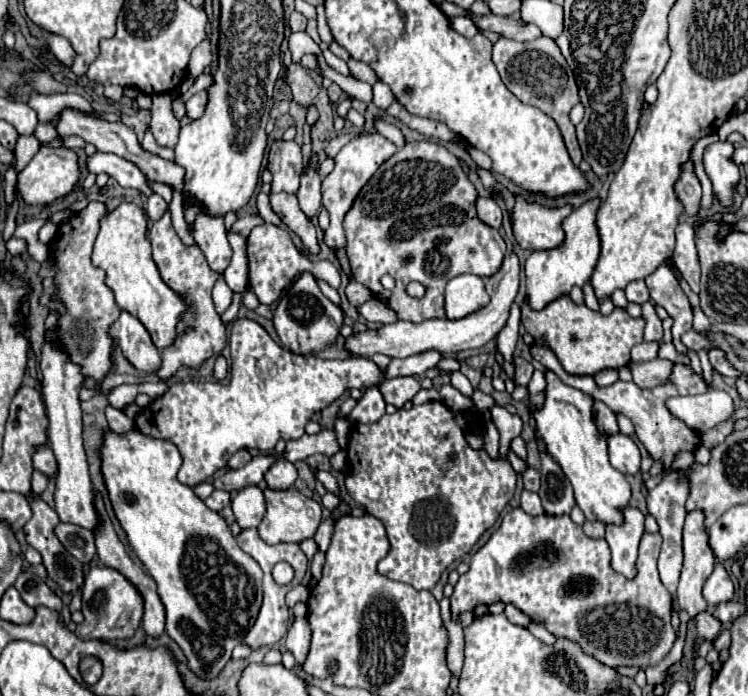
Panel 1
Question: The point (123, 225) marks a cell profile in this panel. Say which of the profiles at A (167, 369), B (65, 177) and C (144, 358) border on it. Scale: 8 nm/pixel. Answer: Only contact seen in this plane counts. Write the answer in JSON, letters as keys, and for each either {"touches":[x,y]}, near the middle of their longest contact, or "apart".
{"A":{"touches":[168,287]},"B":"apart","C":{"touches":[144,327]}}

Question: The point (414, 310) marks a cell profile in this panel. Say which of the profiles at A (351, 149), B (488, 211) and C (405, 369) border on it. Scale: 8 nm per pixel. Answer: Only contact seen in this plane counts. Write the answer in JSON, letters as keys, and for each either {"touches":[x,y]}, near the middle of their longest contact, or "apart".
{"A":{"touches":[360,191]},"B":{"touches":[480,218]},"C":"apart"}

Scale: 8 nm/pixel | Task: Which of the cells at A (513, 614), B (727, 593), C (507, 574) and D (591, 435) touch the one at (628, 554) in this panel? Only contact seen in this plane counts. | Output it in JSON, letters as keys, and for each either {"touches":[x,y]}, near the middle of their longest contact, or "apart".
{"A":"apart","B":"apart","C":{"touches":[635,563]},"D":{"touches":[623,518]}}

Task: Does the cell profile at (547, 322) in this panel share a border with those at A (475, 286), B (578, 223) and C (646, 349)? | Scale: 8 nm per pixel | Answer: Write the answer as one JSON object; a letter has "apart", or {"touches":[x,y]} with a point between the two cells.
{"A":"apart","B":{"touches":[545,305]},"C":{"touches":[632,348]}}

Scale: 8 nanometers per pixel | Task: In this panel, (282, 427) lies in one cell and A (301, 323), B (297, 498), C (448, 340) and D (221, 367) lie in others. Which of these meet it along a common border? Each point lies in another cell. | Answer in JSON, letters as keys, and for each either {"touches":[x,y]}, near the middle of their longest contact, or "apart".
{"A":{"touches":[291,351]},"B":"apart","C":{"touches":[363,356]},"D":{"touches":[226,378]}}

